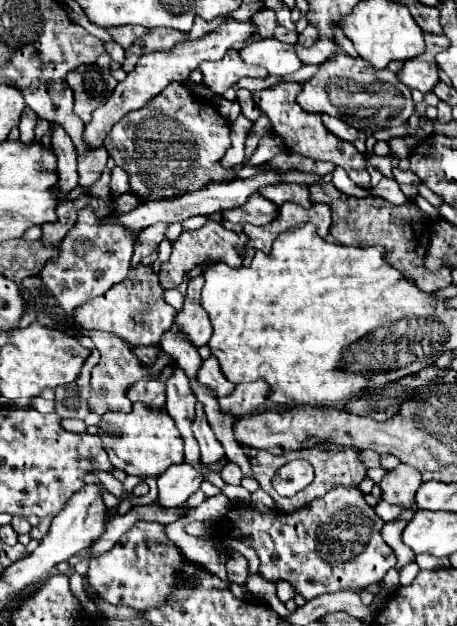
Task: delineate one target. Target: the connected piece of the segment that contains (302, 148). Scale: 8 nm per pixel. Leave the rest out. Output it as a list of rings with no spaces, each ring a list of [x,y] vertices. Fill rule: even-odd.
[[[284,81],[284,83],[276,83],[262,91],[254,91],[254,101],[262,109],[262,113],[268,115],[268,119],[272,121],[274,135],[278,135],[282,139],[282,143],[288,151],[300,153],[300,155],[316,159],[316,161],[330,161],[330,163],[346,169],[348,177],[356,185],[368,185],[370,175],[366,171],[366,159],[356,151],[356,147],[352,143],[332,135],[322,125],[322,119],[318,113],[308,113],[308,111],[300,109],[300,105],[296,105],[298,91],[300,91],[300,83],[296,83],[296,81]]]

